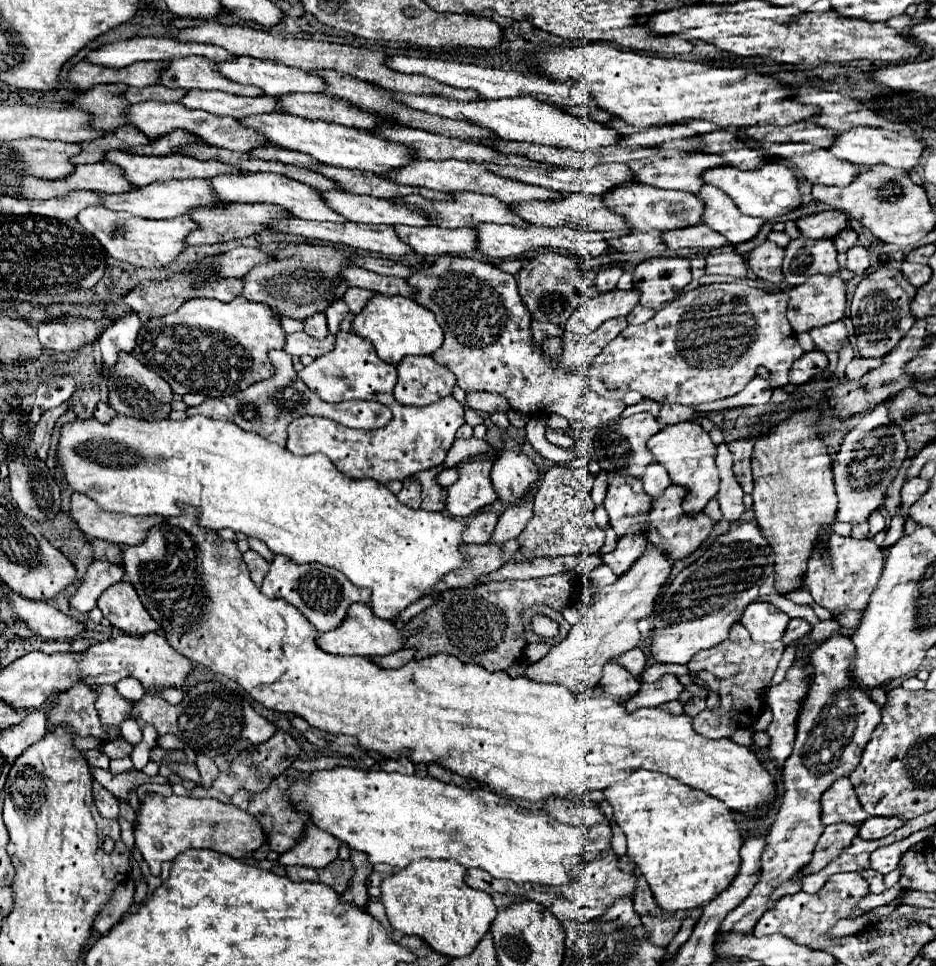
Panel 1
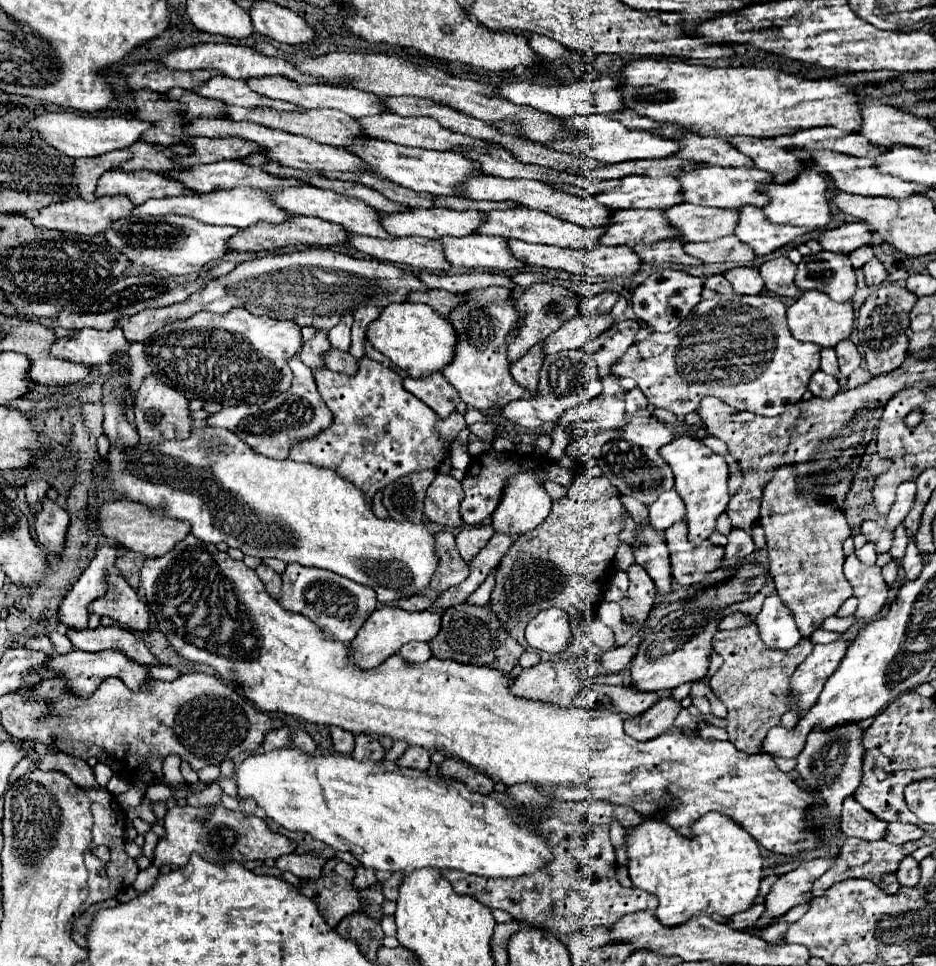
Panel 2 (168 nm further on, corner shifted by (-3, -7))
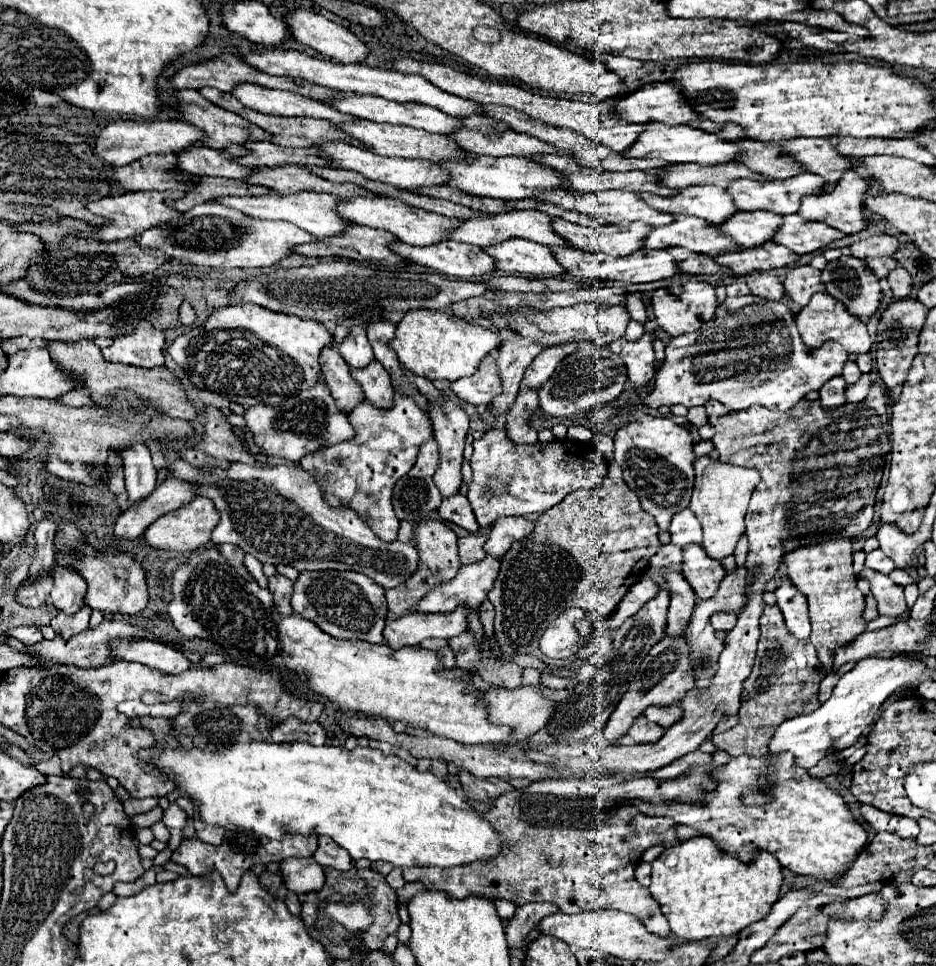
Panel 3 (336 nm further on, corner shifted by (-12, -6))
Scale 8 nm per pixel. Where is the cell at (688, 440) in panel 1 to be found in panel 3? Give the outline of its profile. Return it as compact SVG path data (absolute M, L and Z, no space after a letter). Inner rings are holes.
M701 457L695 461L695 489L689 509L695 513L703 527L703 549L711 559L725 559L733 555L741 535L745 535L745 513L753 489L761 481L757 469L745 469Z

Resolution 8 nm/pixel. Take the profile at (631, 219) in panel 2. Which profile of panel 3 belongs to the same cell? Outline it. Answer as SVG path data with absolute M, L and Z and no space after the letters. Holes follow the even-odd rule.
M681 217L665 227L655 227L645 239L645 247L649 249L669 249L669 247L685 247L695 253L705 253L709 257L717 257L721 253L741 251L739 243L731 237L719 233L709 221L699 217Z

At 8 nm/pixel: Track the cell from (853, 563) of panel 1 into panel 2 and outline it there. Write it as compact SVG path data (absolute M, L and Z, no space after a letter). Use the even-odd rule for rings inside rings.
M850 554L844 562L844 576L852 584L854 596L858 598L858 608L854 612L856 620L872 618L888 602L888 584L876 564L862 564L856 554Z

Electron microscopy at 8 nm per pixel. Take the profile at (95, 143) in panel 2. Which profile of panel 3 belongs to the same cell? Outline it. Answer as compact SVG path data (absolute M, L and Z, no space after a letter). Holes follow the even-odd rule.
M113 121L99 135L95 143L95 153L107 163L121 167L129 165L151 153L181 153L203 139L203 131L185 121Z

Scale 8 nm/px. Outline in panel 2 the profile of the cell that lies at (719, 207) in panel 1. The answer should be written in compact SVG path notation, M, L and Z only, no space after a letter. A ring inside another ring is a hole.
M742 206L738 208L738 224L734 236L750 246L756 254L768 254L780 246L786 246L796 240L796 236L810 232L810 228L780 226L764 218L760 208Z

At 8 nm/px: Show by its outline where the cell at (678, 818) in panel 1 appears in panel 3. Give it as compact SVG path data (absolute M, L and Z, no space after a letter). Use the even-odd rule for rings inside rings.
M695 837L665 849L665 855L659 855L651 867L651 895L659 901L671 933L685 941L737 935L741 929L769 915L783 885L781 865L773 855L759 853L751 865L745 865L731 859L709 837ZM669 857L677 857L675 867L667 865Z

